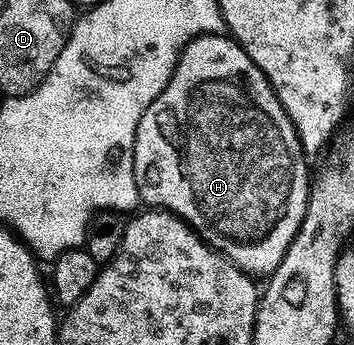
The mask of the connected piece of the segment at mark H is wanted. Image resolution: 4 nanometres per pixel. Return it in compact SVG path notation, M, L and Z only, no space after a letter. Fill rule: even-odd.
M226 34L198 36L186 44L168 86L164 86L164 90L150 103L148 110L144 110L134 139L134 173L139 201L145 207L170 211L175 216L181 217L202 240L217 252L222 253L229 263L234 263L247 275L256 278L259 278L258 276L264 278L274 273L303 224L303 218L309 208L312 187L312 174L310 176L305 159L307 160L306 153L302 148L302 143L298 141L298 132L288 118L280 98L274 93L274 87L270 85L268 78L260 70L260 66L256 66L256 62L248 58L248 54L239 46L238 41Z

